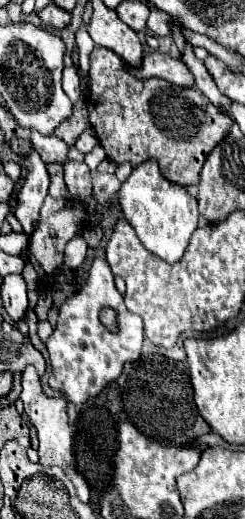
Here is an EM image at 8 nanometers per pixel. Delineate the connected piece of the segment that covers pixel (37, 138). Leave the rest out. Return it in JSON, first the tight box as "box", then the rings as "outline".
{"box":[31,132,69,164],"outline":[[[33,132],[31,134],[31,144],[35,146],[35,150],[39,152],[41,160],[45,164],[51,164],[51,162],[65,162],[67,160],[67,152],[69,152],[69,146],[59,140],[57,136],[43,136],[39,132]]]}

